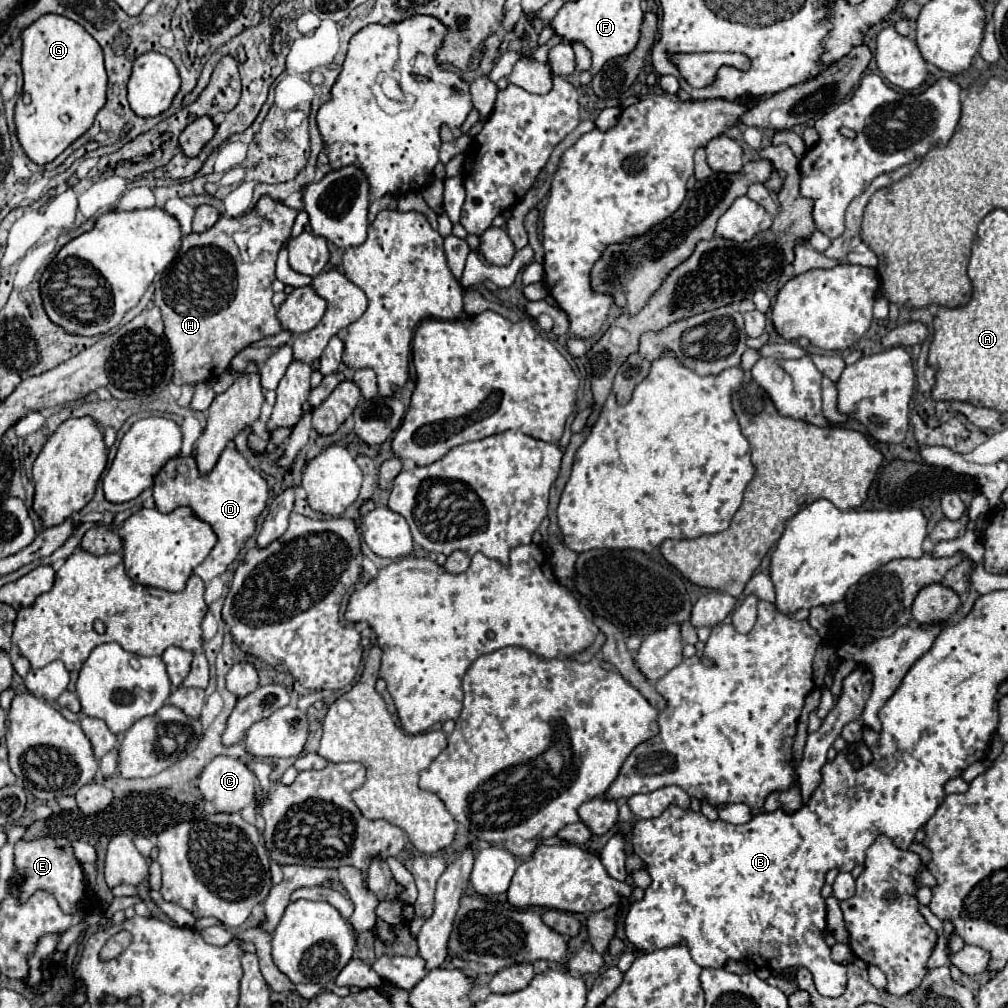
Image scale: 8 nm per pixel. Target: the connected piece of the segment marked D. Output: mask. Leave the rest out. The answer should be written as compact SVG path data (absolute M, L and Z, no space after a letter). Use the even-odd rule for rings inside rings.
M227 447L223 451L215 469L209 475L199 475L193 457L187 459L179 457L179 459L187 463L187 469L189 473L193 473L193 477L179 477L177 473L179 461L171 459L155 477L153 497L161 513L171 513L179 507L191 507L199 515L199 519L209 523L211 529L215 531L219 545L215 545L213 553L193 571L205 583L209 583L213 577L219 577L225 571L225 567L239 555L245 541L255 533L257 519L267 505L269 487L267 481L245 461L245 457L235 447Z

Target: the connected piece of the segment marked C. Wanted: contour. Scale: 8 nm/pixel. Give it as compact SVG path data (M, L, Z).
M215 757L197 779L197 787L219 813L239 813L255 801L253 771L231 757Z

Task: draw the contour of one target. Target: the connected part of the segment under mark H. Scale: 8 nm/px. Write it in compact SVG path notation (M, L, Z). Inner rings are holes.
M261 197L259 201L257 201L257 205L247 213L247 215L243 215L243 217L235 217L235 219L227 219L227 217L221 217L217 223L215 223L215 227L211 227L209 231L205 231L205 233L191 233L191 235L185 235L183 237L183 245L181 245L181 249L179 249L179 255L173 259L173 263L155 279L155 295L153 295L153 301L155 301L155 305L161 309L161 315L163 315L163 323L165 323L165 337L167 337L167 341L169 341L169 347L171 347L171 353L173 353L173 383L175 385L183 385L183 383L201 383L201 381L215 381L223 371L227 371L229 367L231 367L231 361L233 361L233 357L239 353L239 351L243 351L247 345L251 345L253 341L259 341L259 339L263 339L263 337L269 337L269 335L277 335L279 331L281 331L281 323L279 323L279 319L277 319L277 309L273 307L273 303L271 303L271 297L273 297L273 289L271 289L271 283L275 281L275 261L277 261L277 253L279 253L279 249L283 247L283 243L289 239L289 235L291 235L291 227L293 227L293 223L295 223L295 217L297 217L297 209L291 209L291 207L287 207L285 203L281 203L281 201L275 201L275 199L271 199L271 197ZM249 227L259 227L259 233L255 233L253 237L251 237L251 241L249 241L249 261L247 263L243 263L243 259L241 259L241 253L239 253L239 247L235 245L235 241L233 241L233 233L235 231L243 231L243 229L249 229Z

